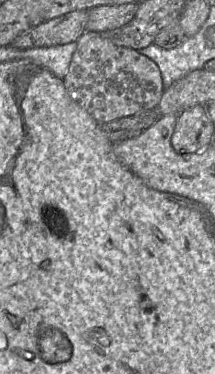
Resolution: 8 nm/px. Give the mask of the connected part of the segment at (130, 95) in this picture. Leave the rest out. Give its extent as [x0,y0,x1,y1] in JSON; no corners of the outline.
[64,31,165,123]

